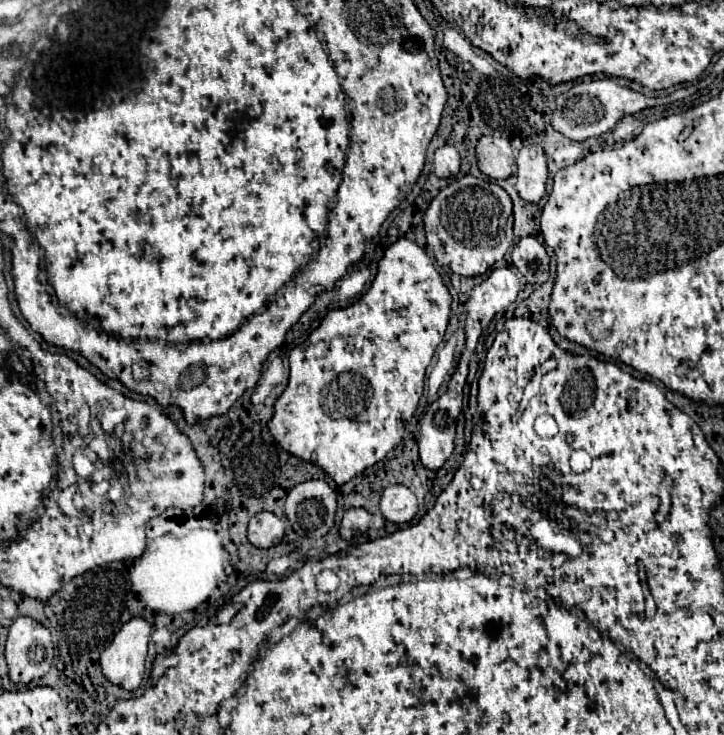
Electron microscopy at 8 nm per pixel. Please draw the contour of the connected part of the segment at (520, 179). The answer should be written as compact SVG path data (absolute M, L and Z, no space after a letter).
M539 145L523 147L517 155L517 191L525 201L537 203L545 195L547 157Z

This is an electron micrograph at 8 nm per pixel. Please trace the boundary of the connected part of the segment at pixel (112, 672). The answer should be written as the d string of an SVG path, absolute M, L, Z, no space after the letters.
M133 617L121 627L121 631L115 635L99 659L103 675L111 683L129 691L141 685L149 635L151 625L143 617Z

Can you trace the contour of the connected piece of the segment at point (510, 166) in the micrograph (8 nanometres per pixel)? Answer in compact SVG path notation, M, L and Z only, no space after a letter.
M481 137L477 143L477 161L481 173L491 179L507 179L515 171L511 145L503 137Z

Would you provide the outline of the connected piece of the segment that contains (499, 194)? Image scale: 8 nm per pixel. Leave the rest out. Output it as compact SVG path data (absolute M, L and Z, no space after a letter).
M465 175L447 187L443 187L437 197L431 201L429 209L425 211L425 233L427 233L427 245L433 249L433 255L441 267L451 269L457 275L463 277L479 277L485 275L495 261L503 259L505 253L513 245L513 205L507 191L503 191L499 185L477 179L473 175Z

